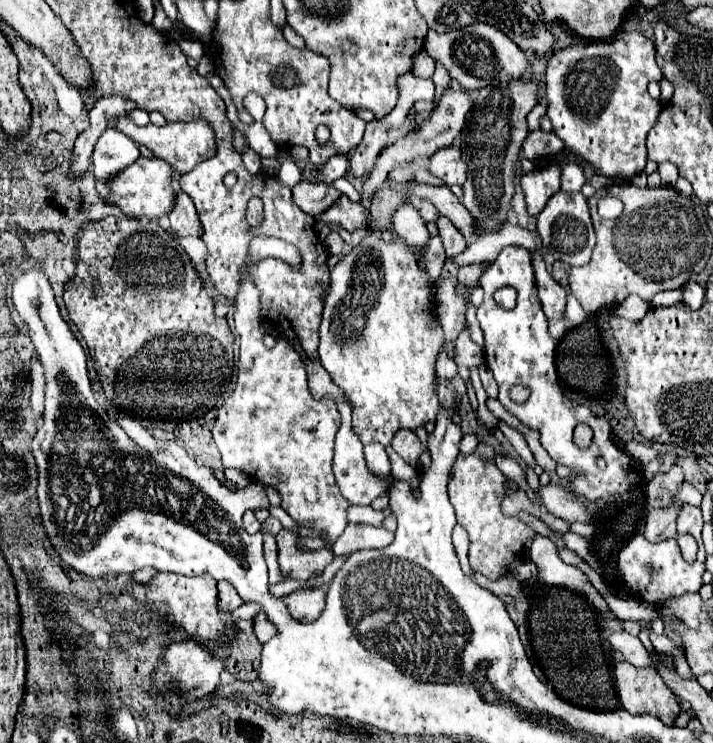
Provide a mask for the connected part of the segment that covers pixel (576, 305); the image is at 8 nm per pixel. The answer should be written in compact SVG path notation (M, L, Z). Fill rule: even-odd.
M568 294L568 304L566 304L566 320L568 320L568 324L570 324L570 326L578 326L578 324L582 324L586 318L588 318L588 314L586 314L584 308L580 306L580 302L578 302L572 294Z

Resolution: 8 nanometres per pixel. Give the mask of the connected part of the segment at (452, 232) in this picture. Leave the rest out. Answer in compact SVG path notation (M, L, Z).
M440 216L436 224L438 224L440 238L444 242L448 258L454 258L456 254L462 254L466 244L464 244L464 236L460 234L460 230L456 230L456 226L452 226L452 222L446 216Z

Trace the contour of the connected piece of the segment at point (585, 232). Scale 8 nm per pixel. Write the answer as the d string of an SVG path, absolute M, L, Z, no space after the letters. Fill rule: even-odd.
M562 190L556 192L546 208L538 214L538 234L544 242L544 248L556 258L562 260L570 266L584 266L590 262L596 236L594 236L594 226L592 218L588 212L588 200L584 198L582 192L576 194L564 194Z

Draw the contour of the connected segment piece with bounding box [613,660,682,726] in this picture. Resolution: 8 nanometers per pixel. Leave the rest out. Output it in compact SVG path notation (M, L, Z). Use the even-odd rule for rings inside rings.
M622 660L614 665L613 673L616 692L624 710L628 710L630 714L652 714L668 726L674 724L678 714L682 712L680 702L670 692L670 688L662 682L662 678L658 676L658 672L654 668L636 668Z

